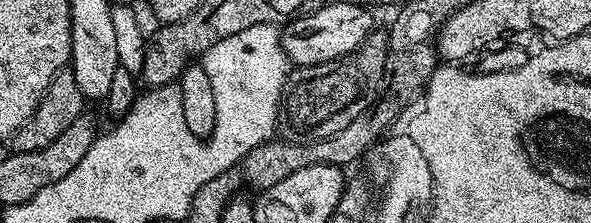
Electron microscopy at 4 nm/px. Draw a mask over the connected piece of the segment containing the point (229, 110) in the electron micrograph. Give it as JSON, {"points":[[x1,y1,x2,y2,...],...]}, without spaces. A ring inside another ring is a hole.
{"points":[[260,22,251,28,243,28,243,32,235,32,235,36,219,40,219,44,215,44,215,48,203,56,203,65,215,92,215,128,211,135,211,146,217,151,217,156,225,161,226,167,236,167,251,152,251,148,270,141,276,135,273,133,279,130,283,95,291,73,291,63,281,46,281,35,282,31,276,30,273,24]]}

